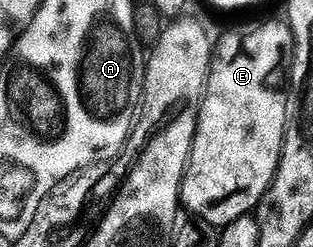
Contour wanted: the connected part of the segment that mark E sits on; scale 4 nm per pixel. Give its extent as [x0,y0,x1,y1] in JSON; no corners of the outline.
[181,19,293,226]

